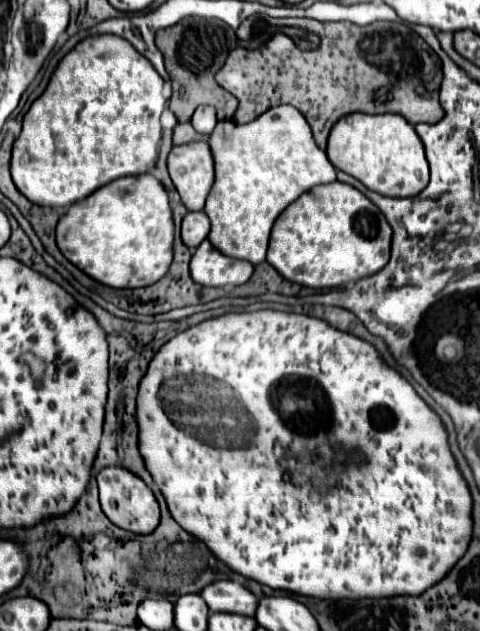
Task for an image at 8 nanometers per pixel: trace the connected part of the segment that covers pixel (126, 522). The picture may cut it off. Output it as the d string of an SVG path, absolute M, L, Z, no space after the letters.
M122 465L104 467L98 473L98 487L100 487L102 511L120 529L146 535L146 533L152 533L156 529L156 525L160 523L160 505L152 493L152 489L130 469L122 467Z

